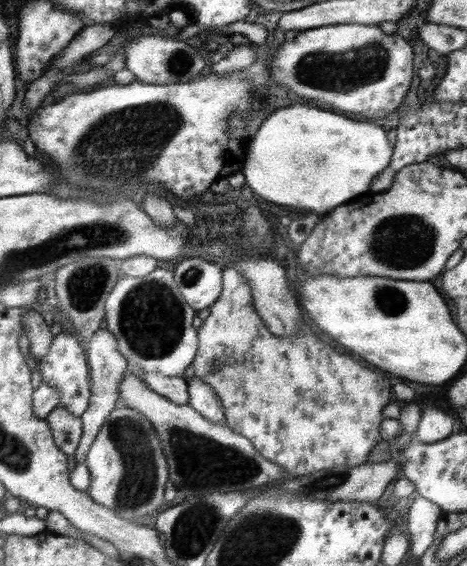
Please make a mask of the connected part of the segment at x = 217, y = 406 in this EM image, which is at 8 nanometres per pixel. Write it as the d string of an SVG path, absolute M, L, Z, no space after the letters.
M199 377L186 379L189 388L188 404L213 424L226 424L226 417L219 395Z

